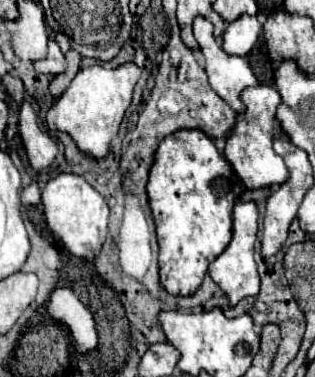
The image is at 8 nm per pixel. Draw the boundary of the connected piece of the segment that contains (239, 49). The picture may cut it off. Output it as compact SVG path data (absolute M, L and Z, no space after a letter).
M240 16L226 26L222 34L222 48L234 56L246 56L256 44L260 32L262 24L256 20L256 16Z

